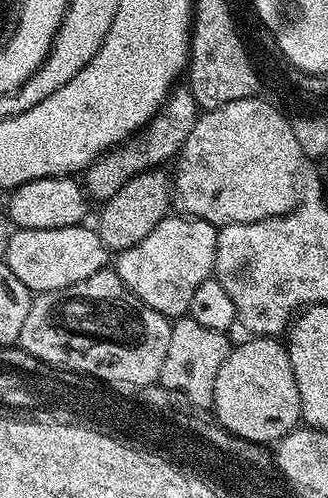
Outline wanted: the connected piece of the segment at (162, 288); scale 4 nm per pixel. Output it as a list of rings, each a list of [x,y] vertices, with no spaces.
[[[171,214],[162,219],[144,241],[132,245],[132,249],[121,252],[117,256],[116,270],[118,276],[124,281],[124,285],[132,294],[143,299],[149,307],[157,307],[163,312],[178,311],[189,308],[192,301],[192,293],[200,289],[205,279],[211,278],[214,273],[214,258],[216,257],[216,241],[218,240],[219,228],[213,227],[203,219],[192,219],[189,215]]]

